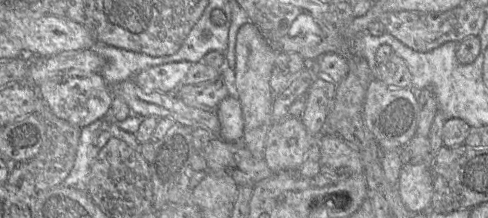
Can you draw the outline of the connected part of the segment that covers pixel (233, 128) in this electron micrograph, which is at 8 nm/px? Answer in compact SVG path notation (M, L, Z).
M235 95L224 98L216 107L220 130L218 137L225 141L241 143L243 138L243 117L239 100Z

